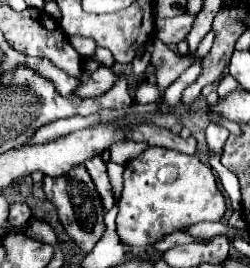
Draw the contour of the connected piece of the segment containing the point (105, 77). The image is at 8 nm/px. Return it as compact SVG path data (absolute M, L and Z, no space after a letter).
M102 66L94 74L90 74L90 76L86 76L82 80L82 84L74 90L74 96L78 96L78 98L94 98L94 96L100 96L100 94L108 92L114 82L116 82L116 74L110 68Z

